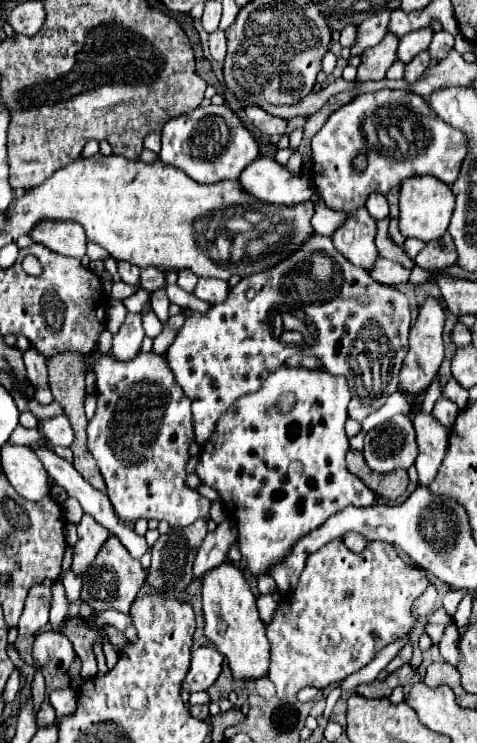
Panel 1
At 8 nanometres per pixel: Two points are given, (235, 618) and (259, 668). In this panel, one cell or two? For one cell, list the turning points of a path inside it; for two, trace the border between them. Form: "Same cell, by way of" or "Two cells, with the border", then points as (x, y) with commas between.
Same cell, by way of (248, 641)

